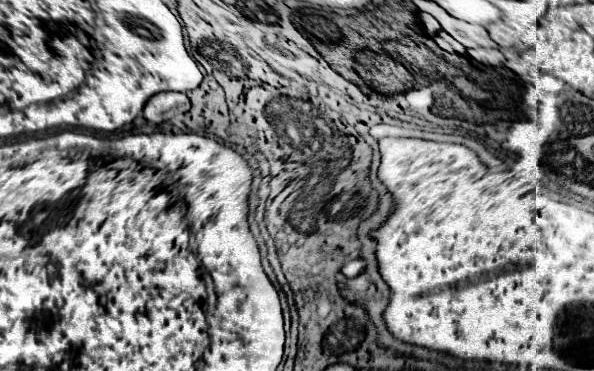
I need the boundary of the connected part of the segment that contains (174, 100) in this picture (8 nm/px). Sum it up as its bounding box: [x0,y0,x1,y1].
[142,92,190,124]

